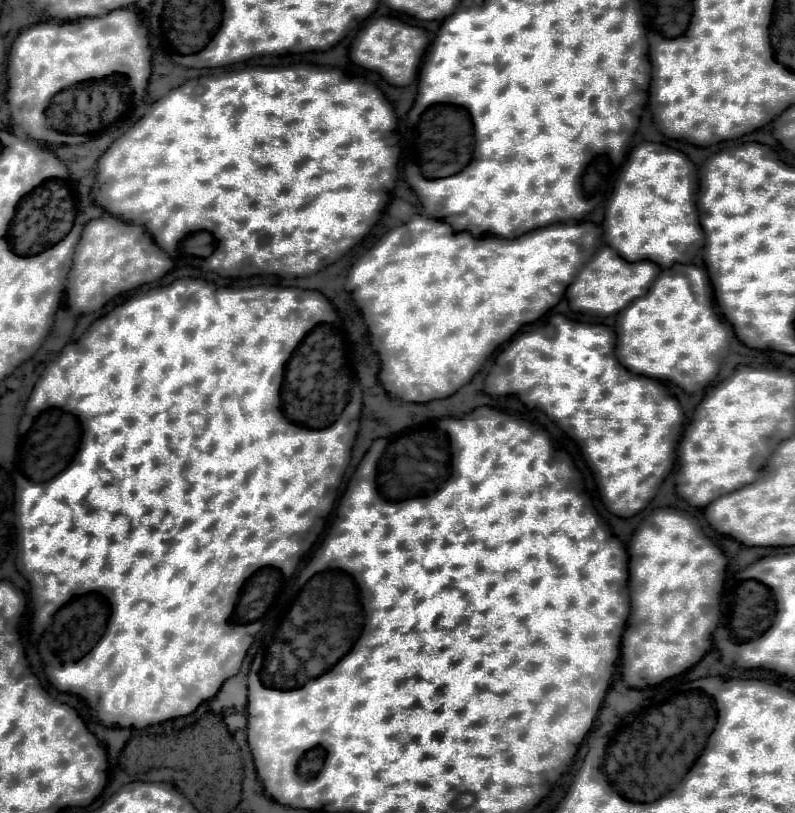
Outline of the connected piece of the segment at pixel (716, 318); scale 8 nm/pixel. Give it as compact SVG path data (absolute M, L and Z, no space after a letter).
M693 264L665 268L653 280L647 296L631 302L621 312L617 322L617 360L637 376L679 386L689 394L703 390L717 376L719 360L731 336L731 326L717 314L711 296L713 290L703 268Z

